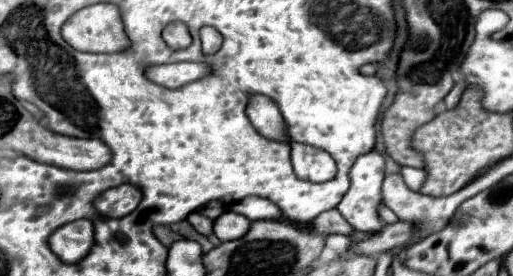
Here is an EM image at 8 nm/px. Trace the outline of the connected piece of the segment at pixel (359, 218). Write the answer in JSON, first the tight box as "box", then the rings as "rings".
{"box":[337,150,385,234],"rings":[[[371,150],[369,154],[359,156],[349,170],[351,186],[337,210],[355,230],[375,234],[383,226],[381,218],[377,216],[377,204],[381,202],[381,182],[385,178],[383,168],[383,156]]]}

